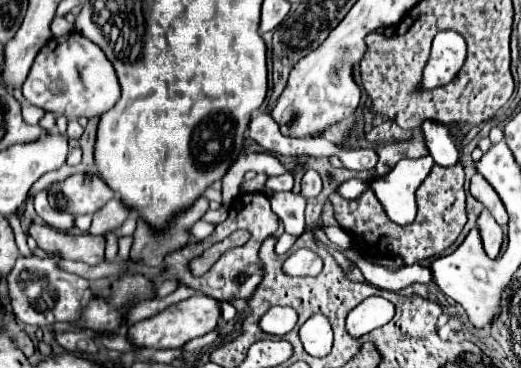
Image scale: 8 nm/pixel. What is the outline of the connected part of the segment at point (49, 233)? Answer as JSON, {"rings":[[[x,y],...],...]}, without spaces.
{"rings":[[[31,226],[29,234],[37,240],[37,246],[47,254],[59,254],[65,260],[77,260],[85,264],[99,264],[103,260],[105,238],[65,234],[51,226]]]}

